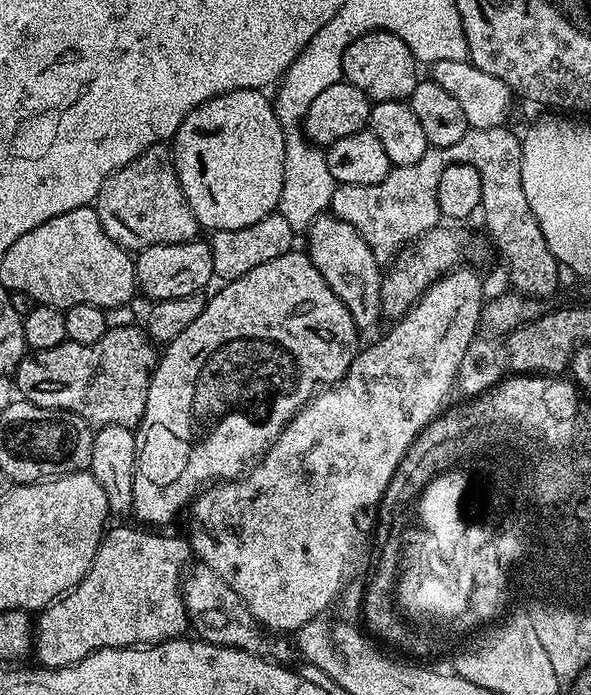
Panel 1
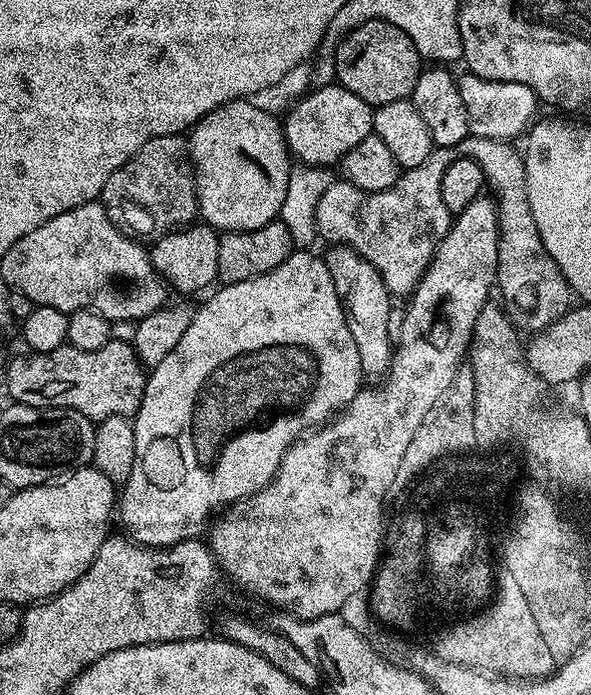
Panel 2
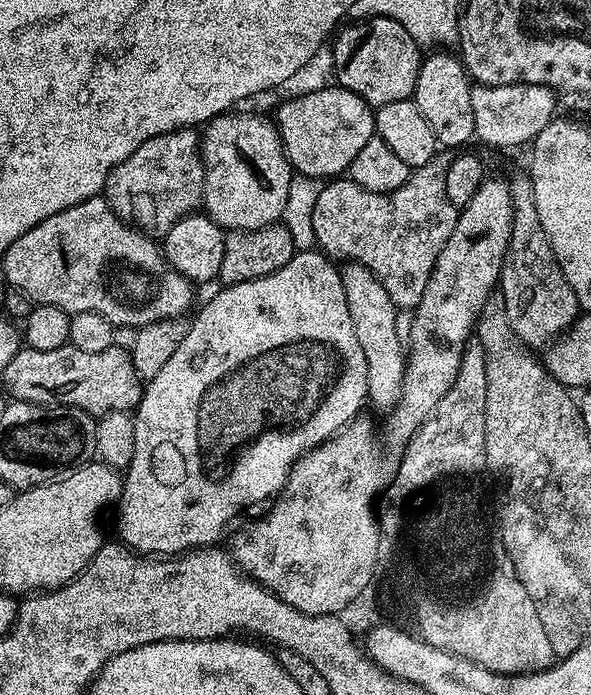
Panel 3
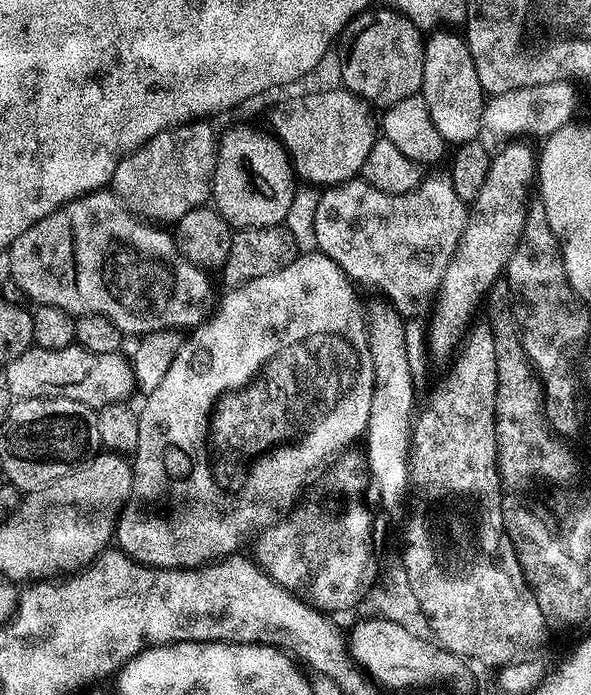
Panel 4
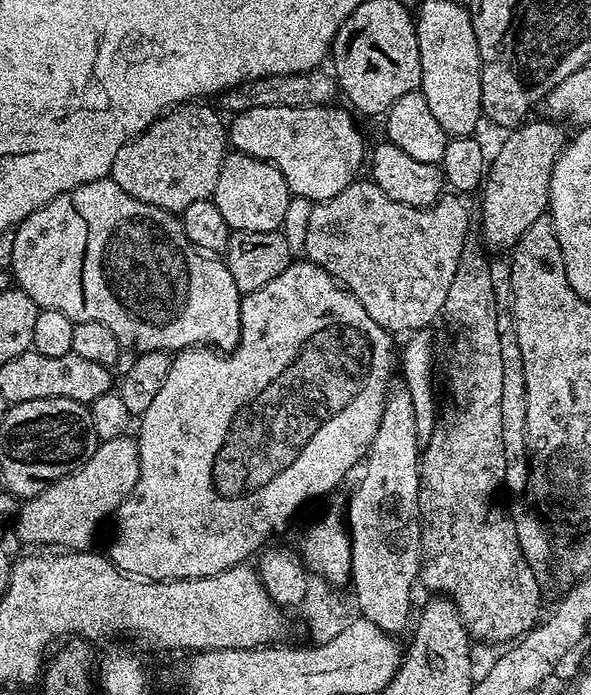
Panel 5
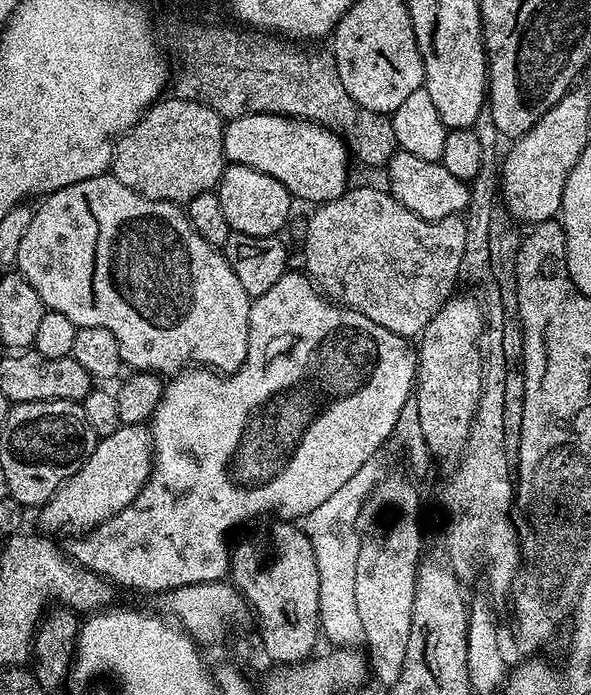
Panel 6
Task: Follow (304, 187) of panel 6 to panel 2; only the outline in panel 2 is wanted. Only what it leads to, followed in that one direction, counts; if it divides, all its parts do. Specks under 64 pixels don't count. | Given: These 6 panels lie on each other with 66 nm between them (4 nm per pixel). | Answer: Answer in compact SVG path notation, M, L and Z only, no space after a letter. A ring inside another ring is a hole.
M338 82L319 85L301 97L285 115L284 137L289 151L301 163L316 167L335 165L363 138L373 133L374 112L373 105L359 98L358 94L346 90Z

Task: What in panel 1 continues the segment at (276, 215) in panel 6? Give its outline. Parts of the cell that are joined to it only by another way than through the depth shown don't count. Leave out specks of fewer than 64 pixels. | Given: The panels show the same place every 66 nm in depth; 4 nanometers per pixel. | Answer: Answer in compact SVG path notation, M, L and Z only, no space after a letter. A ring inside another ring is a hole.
M255 88L227 92L197 106L178 126L170 144L172 158L176 162L176 173L186 194L186 202L190 202L190 210L194 210L194 218L198 218L201 229L212 232L242 230L242 226L254 226L254 222L277 211L286 150L276 105L264 95Z

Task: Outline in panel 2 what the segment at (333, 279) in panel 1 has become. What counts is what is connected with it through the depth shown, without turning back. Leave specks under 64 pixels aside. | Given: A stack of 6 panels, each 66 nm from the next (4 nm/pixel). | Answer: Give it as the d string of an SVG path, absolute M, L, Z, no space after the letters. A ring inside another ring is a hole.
M332 246L328 253L323 253L324 264L330 270L330 278L334 278L334 290L338 290L338 298L344 303L348 313L350 334L354 334L354 346L358 346L358 354L365 375L385 375L394 351L393 341L388 340L388 331L393 331L392 303L393 297L382 282L378 270L366 258L359 255L355 248L349 246Z

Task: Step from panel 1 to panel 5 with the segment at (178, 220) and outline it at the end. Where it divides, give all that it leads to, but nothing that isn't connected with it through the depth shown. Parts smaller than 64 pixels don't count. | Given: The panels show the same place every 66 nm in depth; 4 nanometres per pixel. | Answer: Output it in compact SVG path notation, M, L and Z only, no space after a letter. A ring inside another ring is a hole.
M189 102L181 104L158 117L152 125L134 139L128 140L114 154L114 162L110 178L130 198L138 198L138 202L146 202L150 206L158 206L167 212L182 214L186 206L193 202L211 200L215 197L218 186L218 174L222 170L222 162L229 147L229 139L226 135L226 124L220 121L220 116L211 108L208 102Z

